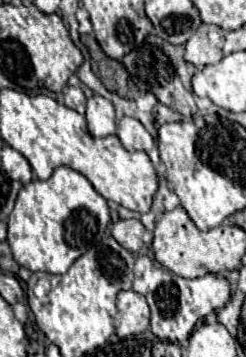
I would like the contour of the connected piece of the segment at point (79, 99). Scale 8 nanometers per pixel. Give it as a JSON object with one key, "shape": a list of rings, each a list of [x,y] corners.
{"shape":[[[68,86],[68,88],[64,90],[64,98],[66,98],[64,104],[66,104],[68,108],[84,114],[84,110],[86,110],[86,96],[84,96],[84,92],[82,92],[80,88]]]}

